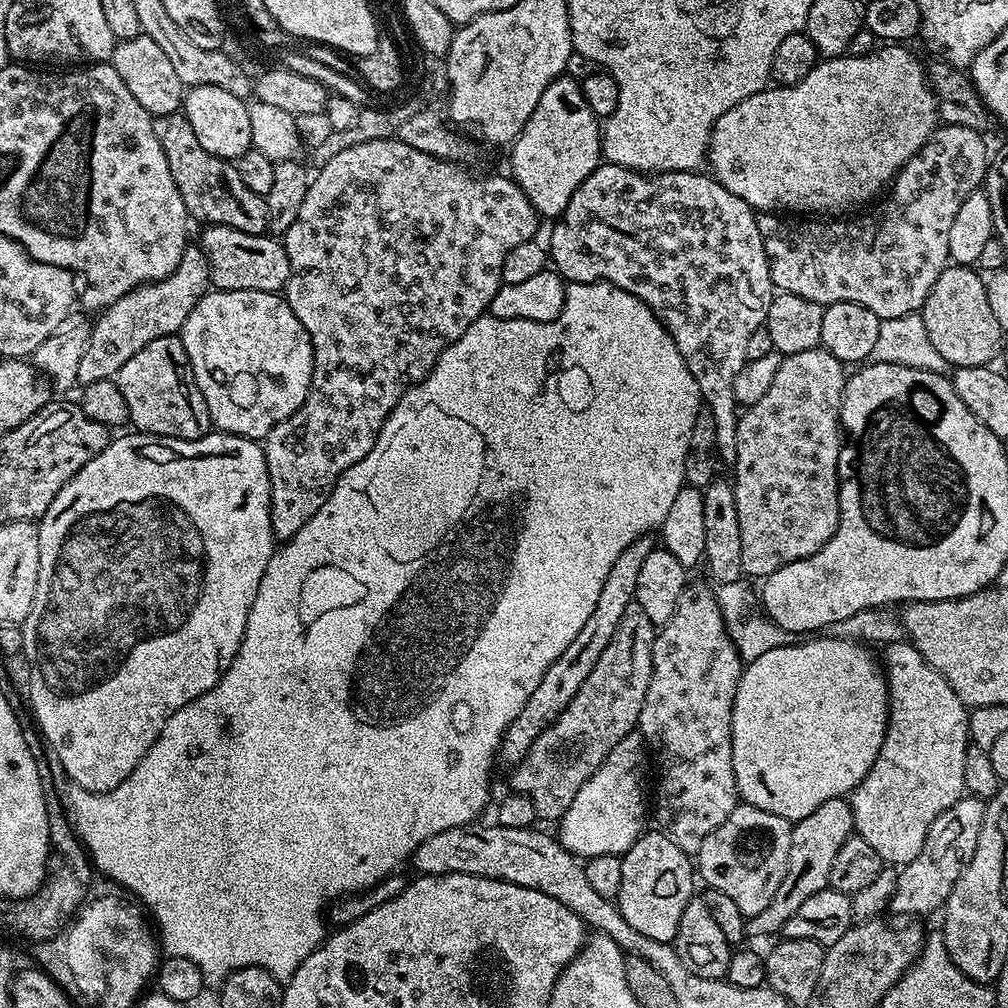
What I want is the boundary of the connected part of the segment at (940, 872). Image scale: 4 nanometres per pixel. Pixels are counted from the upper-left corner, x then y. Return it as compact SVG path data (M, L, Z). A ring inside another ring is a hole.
M967 794L954 802L930 826L926 834L926 842L922 842L922 850L918 850L918 858L899 869L896 878L896 892L892 895L891 911L896 911L906 918L920 918L927 912L939 913L944 903L950 898L950 890L954 890L954 882L966 870L970 858L974 858L974 850L978 846L978 834L984 825L985 801L977 796Z

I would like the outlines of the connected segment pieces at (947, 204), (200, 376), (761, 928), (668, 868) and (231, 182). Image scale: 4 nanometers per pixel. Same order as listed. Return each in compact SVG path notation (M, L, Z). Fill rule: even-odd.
M961 124L937 127L919 154L897 172L890 191L883 197L884 205L873 216L850 221L848 228L844 224L824 224L820 232L796 232L792 237L769 235L764 245L772 266L773 285L781 293L800 295L823 306L849 300L874 310L881 320L919 313L942 270L949 267L950 226L962 202L985 183L990 171L988 148L980 136L983 135L977 129Z
M209 290L200 299L198 306L194 306L194 310L190 310L190 318L186 318L178 335L181 342L184 343L198 390L202 390L202 398L206 402L206 410L212 419L213 429L229 432L235 436L245 436L257 442L263 441L264 437L270 434L270 430L274 430L274 426L278 422L290 418L290 414L302 404L312 385L312 343L302 322L298 322L298 318L294 318L294 310L290 310L287 299L283 295L262 290L226 290L225 292Z
M844 798L822 802L822 806L814 810L814 814L806 814L806 818L795 821L792 826L790 858L786 862L786 878L782 878L782 886L778 886L770 906L766 906L762 914L747 917L747 935L749 937L774 935L791 916L793 919L799 913L806 898L828 887L830 866L834 864L834 857L842 848L842 842L846 842L846 838L853 835L853 832L852 807Z
M648 830L636 839L628 852L620 856L620 861L622 890L618 907L622 918L626 918L626 922L638 930L638 934L672 944L678 934L682 912L694 897L694 864L689 853L678 850L678 846L674 846L674 842L670 842L663 832Z
M183 111L155 117L154 134L158 134L158 142L162 142L166 162L170 162L170 174L174 174L174 186L178 186L178 194L182 194L182 202L186 202L186 210L193 221L230 226L255 236L269 227L270 209L265 197L254 194L254 190L246 190L233 161L202 150L194 135L194 126L190 126Z

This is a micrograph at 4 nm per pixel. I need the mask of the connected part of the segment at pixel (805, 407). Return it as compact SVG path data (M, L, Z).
M817 346L802 353L790 353L781 359L778 374L774 374L774 382L770 390L766 390L766 395L739 413L736 422L736 476L732 489L738 506L738 530L742 533L745 577L763 578L790 562L811 558L836 533L840 521L840 408L844 402L845 385L845 365L827 348Z

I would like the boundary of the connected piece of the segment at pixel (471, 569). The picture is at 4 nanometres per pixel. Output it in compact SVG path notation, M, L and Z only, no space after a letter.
M601 282L599 284L573 284L567 285L568 293L562 314L550 322L530 322L529 320L499 320L497 316L485 314L477 318L469 328L453 340L436 359L436 365L428 372L423 380L413 384L404 393L394 406L394 410L384 420L380 433L376 436L372 449L364 458L350 466L338 478L330 498L326 498L324 505L306 522L298 534L283 541L273 551L270 562L266 562L266 574L262 574L262 582L258 582L258 594L250 606L250 614L246 618L244 637L241 638L236 648L236 656L227 661L226 667L220 673L220 681L209 692L198 698L188 701L178 711L168 717L166 726L158 734L154 746L146 750L142 762L134 766L134 770L114 790L109 792L90 792L74 783L69 783L68 788L59 789L60 800L64 805L68 819L76 835L82 841L91 863L97 869L105 872L109 881L115 882L127 890L150 913L160 927L160 942L163 951L170 956L188 958L202 970L205 985L219 986L231 972L239 968L261 968L275 976L281 982L287 982L306 962L306 958L319 944L326 939L324 932L324 907L331 900L339 901L341 898L351 897L353 894L367 892L377 883L395 873L399 864L411 857L413 850L422 846L434 834L442 834L447 828L457 828L463 824L473 823L476 816L484 808L488 800L488 771L492 768L492 759L498 756L500 741L508 724L526 706L530 694L538 690L538 682L546 674L546 670L578 638L578 630L586 626L586 618L594 611L598 602L598 594L602 594L602 582L606 582L606 574L610 574L610 566L614 560L628 546L630 542L641 539L650 528L659 529L666 518L666 510L674 503L674 498L685 487L684 463L688 457L690 434L694 430L696 417L701 415L702 401L698 382L694 382L694 374L686 366L682 354L678 354L678 346L669 332L664 329L664 324L646 307L638 298L634 298L626 290L618 286Z

